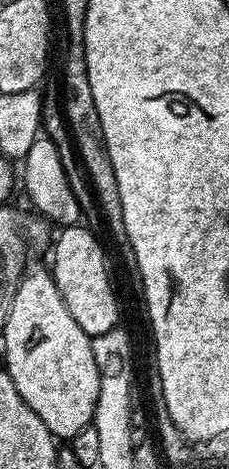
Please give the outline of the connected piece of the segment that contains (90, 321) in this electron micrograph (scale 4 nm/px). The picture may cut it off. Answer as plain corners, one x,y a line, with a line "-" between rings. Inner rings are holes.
86,224
65,225
58,230
59,238
55,241
55,254
51,257
49,272
55,279
55,286
65,303
69,307
69,315
92,338
97,335
105,335
105,331
116,328
119,321
119,301
115,298
115,289
111,286
111,273
107,270
107,257
103,254
103,245
85,227

